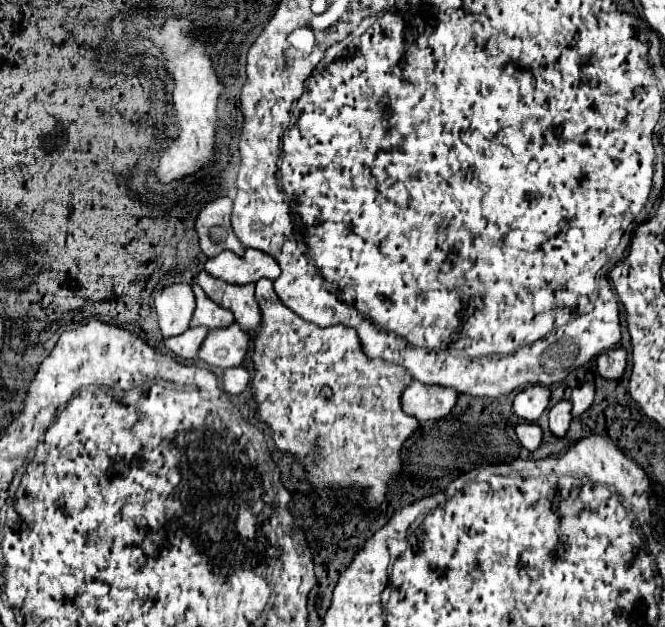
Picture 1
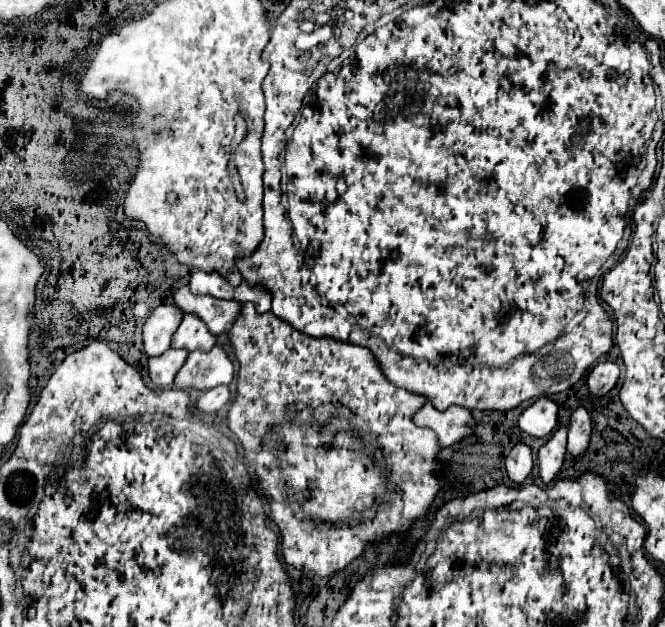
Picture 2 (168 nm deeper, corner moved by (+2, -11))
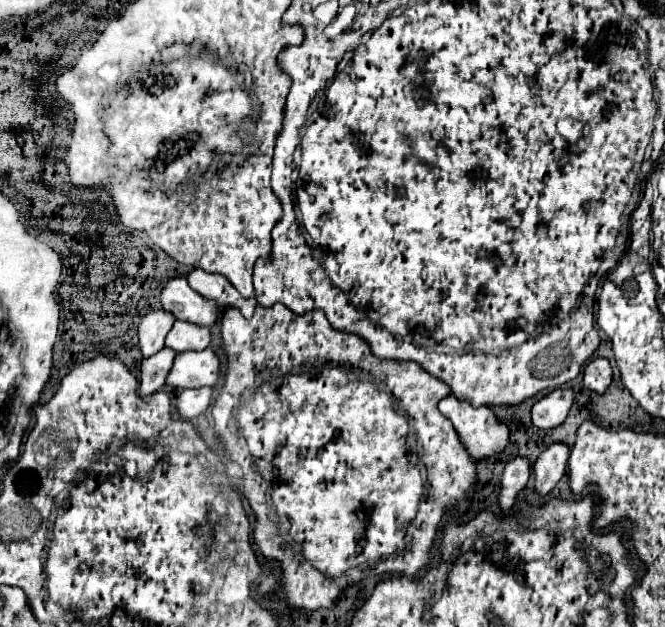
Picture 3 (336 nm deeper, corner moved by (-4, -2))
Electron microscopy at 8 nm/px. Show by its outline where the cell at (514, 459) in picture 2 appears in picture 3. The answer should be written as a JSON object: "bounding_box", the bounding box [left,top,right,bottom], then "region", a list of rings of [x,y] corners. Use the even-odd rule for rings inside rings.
{"bounding_box":[498,458,530,514],"region":[[[514,458],[512,462],[508,462],[498,492],[498,506],[504,514],[514,506],[516,496],[526,486],[528,478],[530,478],[530,464],[526,458]]]}

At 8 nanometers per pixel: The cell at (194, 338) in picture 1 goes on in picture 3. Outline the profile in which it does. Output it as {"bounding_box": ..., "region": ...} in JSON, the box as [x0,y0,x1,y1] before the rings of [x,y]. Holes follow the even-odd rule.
{"bounding_box":[138,350,174,396],"region":[[[160,350],[158,354],[150,356],[150,358],[144,358],[142,364],[140,364],[140,370],[142,370],[142,376],[140,376],[140,382],[142,382],[142,388],[138,388],[138,392],[142,396],[148,396],[152,392],[158,392],[162,390],[164,382],[166,382],[166,376],[172,368],[172,362],[174,362],[174,352],[172,350]]]}

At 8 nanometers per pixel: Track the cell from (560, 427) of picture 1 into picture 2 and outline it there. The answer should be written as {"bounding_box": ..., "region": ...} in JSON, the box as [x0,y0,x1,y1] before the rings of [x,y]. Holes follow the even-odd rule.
{"bounding_box":[538,427,566,483],"region":[[[558,427],[558,431],[550,437],[550,441],[546,445],[540,447],[538,451],[538,465],[540,465],[540,477],[544,483],[550,483],[562,463],[564,463],[564,455],[566,455],[566,427]]]}

